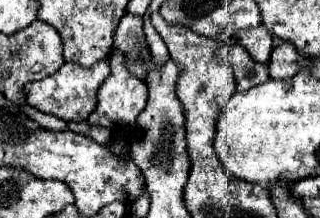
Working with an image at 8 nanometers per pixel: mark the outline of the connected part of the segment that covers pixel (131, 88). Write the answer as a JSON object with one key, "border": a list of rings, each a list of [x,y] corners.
{"border":[[[112,51],[112,55],[110,55],[110,69],[112,69],[112,73],[102,83],[102,87],[98,91],[98,105],[92,111],[92,115],[88,117],[88,121],[92,125],[112,127],[114,129],[114,137],[120,139],[120,137],[128,137],[128,125],[130,125],[130,135],[132,135],[132,129],[136,125],[136,117],[146,107],[148,87],[146,87],[144,81],[140,81],[140,79],[136,79],[136,77],[132,77],[128,73],[126,63],[124,63],[124,57],[120,55],[120,51]]]}

